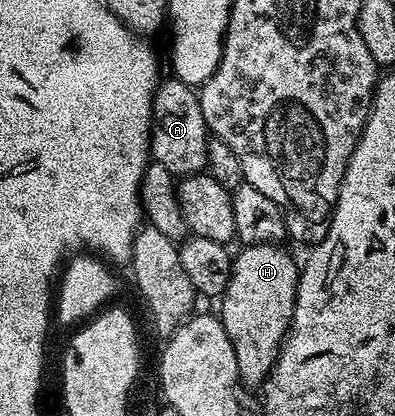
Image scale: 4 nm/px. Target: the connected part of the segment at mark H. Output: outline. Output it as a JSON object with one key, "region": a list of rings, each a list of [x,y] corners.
{"region":[[[249,243],[239,248],[240,252],[235,252],[232,261],[232,272],[230,273],[230,281],[226,285],[222,298],[219,300],[220,311],[218,310],[218,318],[220,323],[226,329],[226,333],[230,337],[230,345],[234,345],[234,357],[238,357],[238,373],[240,374],[240,383],[257,386],[263,382],[265,375],[271,371],[273,364],[276,363],[276,358],[280,352],[280,347],[284,343],[284,338],[288,336],[288,326],[292,323],[294,317],[294,305],[296,304],[296,290],[300,284],[300,267],[298,263],[292,260],[290,252],[280,243]]]}

